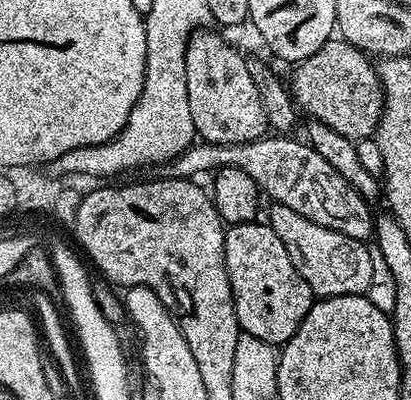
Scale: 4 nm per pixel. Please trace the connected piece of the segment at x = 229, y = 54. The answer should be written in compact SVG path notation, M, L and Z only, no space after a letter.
M204 28L196 32L188 42L186 49L186 75L188 76L188 109L192 111L192 124L194 125L195 135L202 142L215 142L216 144L236 145L238 143L256 141L267 133L266 117L264 116L264 108L260 105L260 92L256 88L256 84L252 84L252 75L248 72L248 64L246 63L247 55L241 54L236 47L230 42L225 42L218 34L213 34L213 29Z

